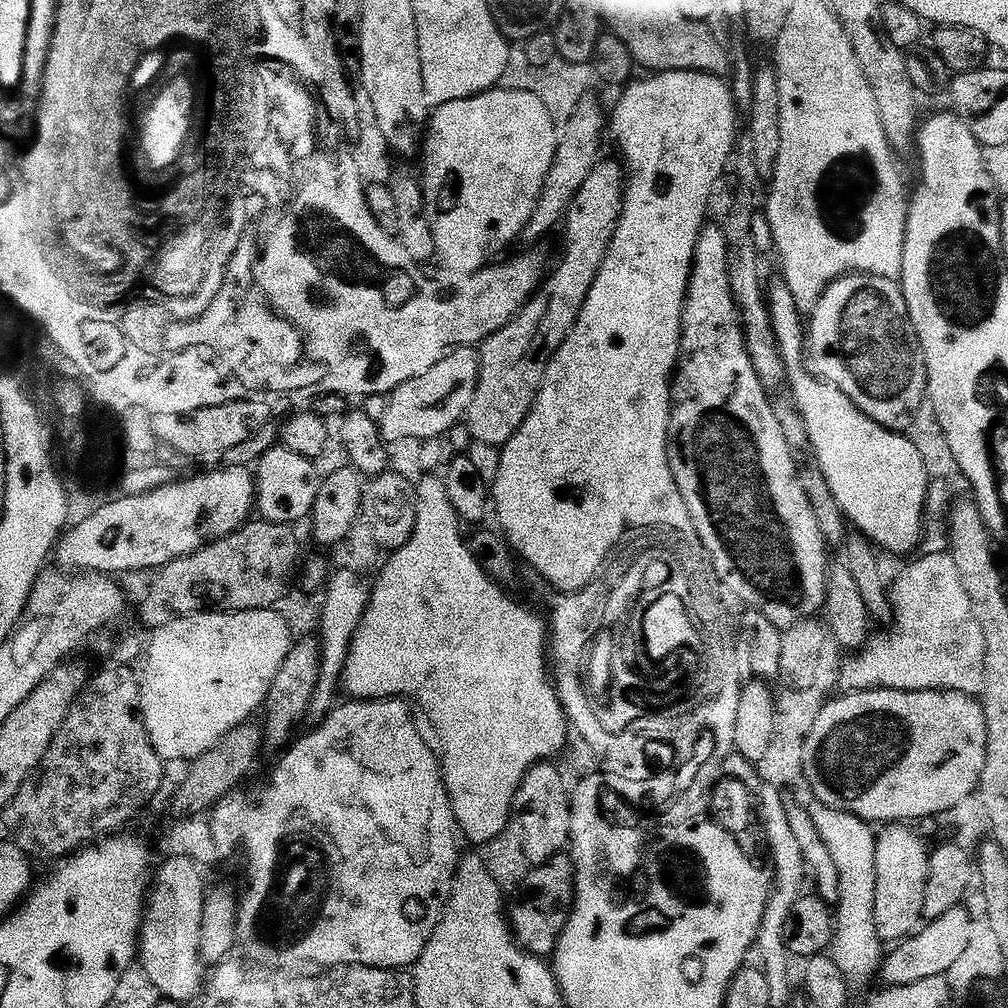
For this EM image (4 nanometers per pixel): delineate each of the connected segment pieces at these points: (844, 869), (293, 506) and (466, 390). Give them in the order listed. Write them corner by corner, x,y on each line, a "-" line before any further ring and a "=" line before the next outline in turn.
812,801
808,809
822,842
838,866
838,902
834,905
834,935
830,945
832,961
853,985
864,984
882,968
882,941
874,923
874,890
876,889
876,837
869,821
849,812
834,810
822,801
=
283,446
269,447
260,457
254,468
256,485
255,511
259,519
269,524
296,526
299,520
307,521
312,514
312,507
318,498
321,477
316,476
316,468
311,459
294,454
=
465,346
449,351
426,374
418,378
408,380
404,384
397,383
391,389
392,397
388,400
388,405
384,408
384,413
378,416
379,437
385,445
400,444
403,440
416,440
423,442
425,440
435,440
443,437
444,432
448,432
456,423
465,419
468,407
474,396
476,389
476,379
480,377
480,361
477,353
471,347

